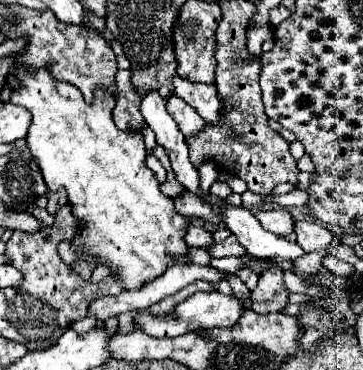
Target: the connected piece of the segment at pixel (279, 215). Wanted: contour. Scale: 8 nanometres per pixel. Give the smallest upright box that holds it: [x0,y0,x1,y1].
[256,209,294,235]

